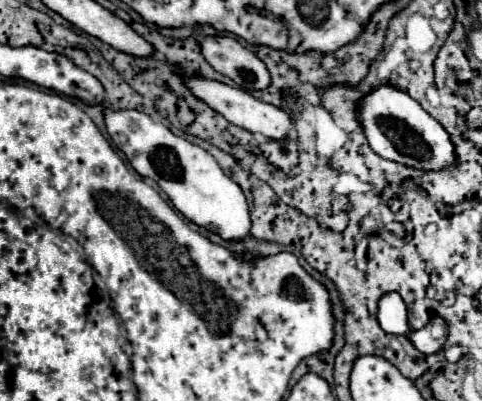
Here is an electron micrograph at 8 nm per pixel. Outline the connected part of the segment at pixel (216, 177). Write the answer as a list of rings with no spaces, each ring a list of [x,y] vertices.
[[[105,109],[105,125],[111,141],[125,153],[131,167],[153,179],[179,209],[195,225],[217,233],[225,241],[245,241],[251,235],[249,205],[241,187],[229,179],[219,163],[199,145],[173,135],[163,123],[153,121],[143,111]]]

